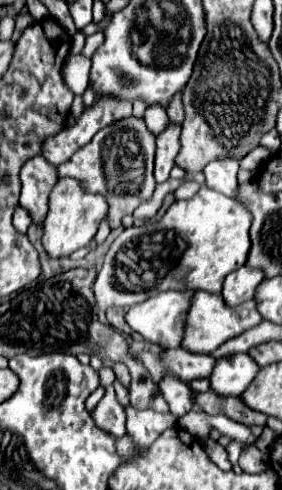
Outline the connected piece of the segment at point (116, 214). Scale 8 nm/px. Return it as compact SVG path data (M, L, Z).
M129 116L101 128L89 144L79 148L67 164L57 166L59 176L73 176L83 182L91 192L99 192L109 202L109 224L111 228L121 226L121 218L131 214L143 200L151 198L155 190L153 178L153 158L155 158L155 134L145 126L145 118Z

